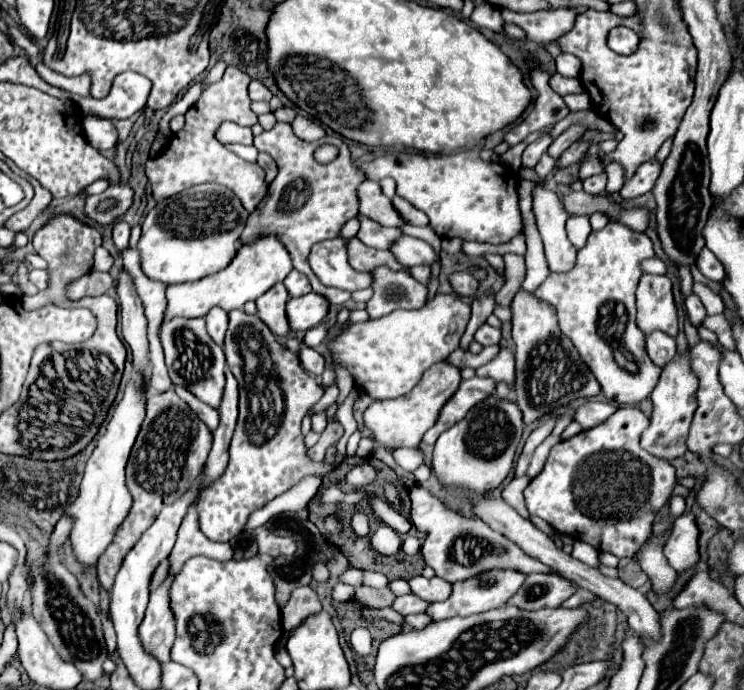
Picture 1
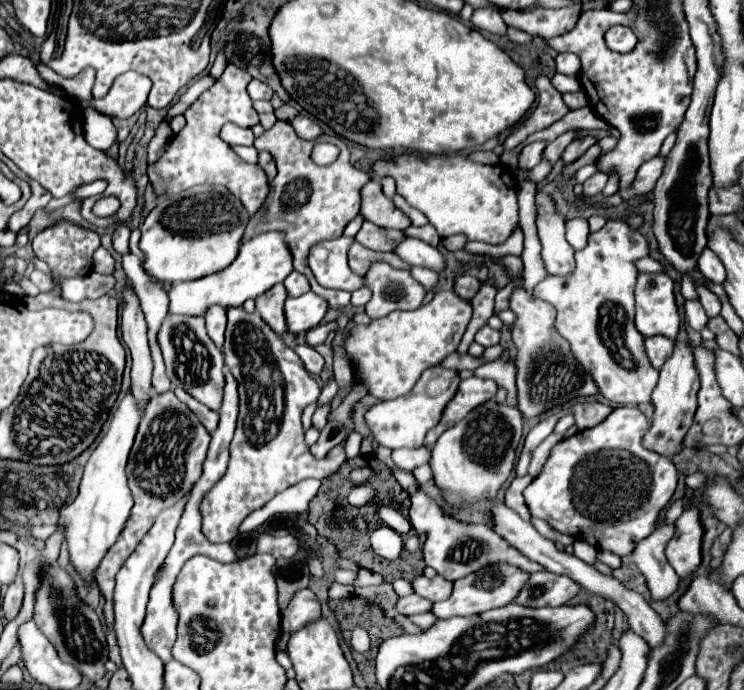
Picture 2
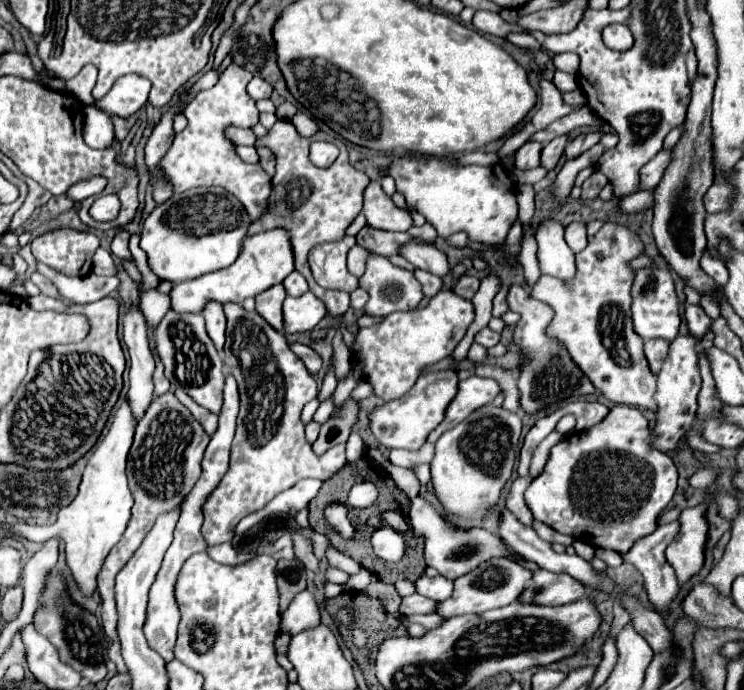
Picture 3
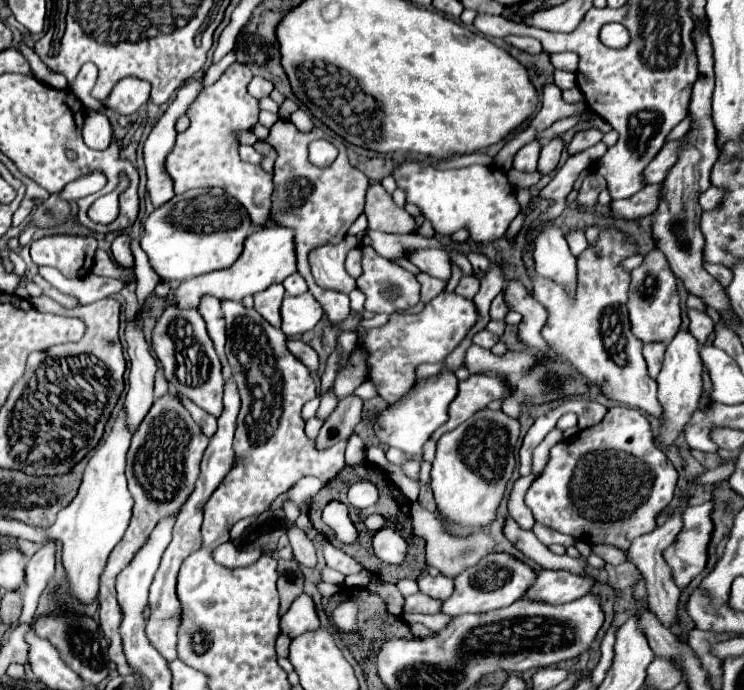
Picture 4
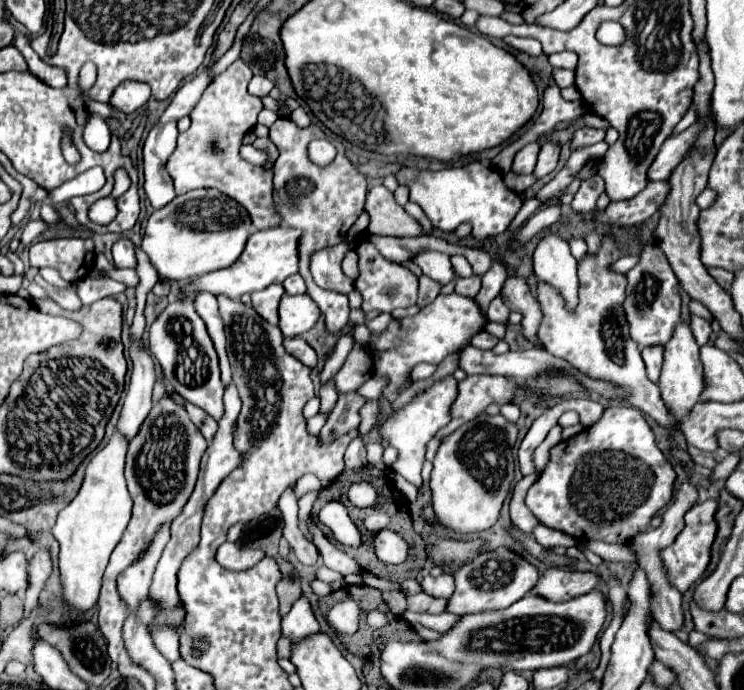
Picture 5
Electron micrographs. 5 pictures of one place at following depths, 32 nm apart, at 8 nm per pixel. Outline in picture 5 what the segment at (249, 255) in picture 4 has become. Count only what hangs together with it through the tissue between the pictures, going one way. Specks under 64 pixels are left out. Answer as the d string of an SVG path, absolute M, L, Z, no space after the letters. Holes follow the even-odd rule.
M274 226L274 228L254 232L246 242L244 252L230 268L204 274L204 276L184 284L180 288L184 294L184 300L194 302L200 292L210 292L214 296L224 294L228 298L238 300L242 294L252 294L252 292L268 288L274 282L282 282L284 278L298 272L298 238L300 238L300 232L290 226Z

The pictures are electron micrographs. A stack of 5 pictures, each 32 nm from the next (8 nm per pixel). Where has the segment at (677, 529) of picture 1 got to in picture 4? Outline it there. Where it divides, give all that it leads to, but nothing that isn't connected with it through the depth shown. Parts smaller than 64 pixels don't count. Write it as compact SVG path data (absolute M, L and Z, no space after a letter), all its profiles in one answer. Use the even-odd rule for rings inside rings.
M704 502L702 506L692 506L682 512L682 530L676 536L674 544L664 550L664 558L674 572L674 582L678 588L686 588L692 578L696 578L706 566L706 550L712 536L710 520L712 504Z

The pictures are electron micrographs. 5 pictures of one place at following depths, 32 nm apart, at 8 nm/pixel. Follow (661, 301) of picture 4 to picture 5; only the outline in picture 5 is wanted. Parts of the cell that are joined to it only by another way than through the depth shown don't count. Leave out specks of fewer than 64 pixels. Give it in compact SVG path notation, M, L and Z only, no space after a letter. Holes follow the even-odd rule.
M650 244L640 254L640 262L628 274L628 288L626 288L626 318L630 324L630 336L640 344L640 348L652 344L666 344L672 338L672 328L676 328L680 320L680 294L678 294L678 280L664 256L664 252Z

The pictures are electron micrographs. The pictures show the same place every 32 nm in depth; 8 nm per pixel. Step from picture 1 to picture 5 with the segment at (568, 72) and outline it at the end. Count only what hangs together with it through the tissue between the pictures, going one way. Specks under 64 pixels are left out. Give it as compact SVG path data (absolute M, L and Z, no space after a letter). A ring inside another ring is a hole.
M558 52L558 54L550 54L550 64L554 68L566 68L566 70L576 70L576 62L578 56L574 52Z

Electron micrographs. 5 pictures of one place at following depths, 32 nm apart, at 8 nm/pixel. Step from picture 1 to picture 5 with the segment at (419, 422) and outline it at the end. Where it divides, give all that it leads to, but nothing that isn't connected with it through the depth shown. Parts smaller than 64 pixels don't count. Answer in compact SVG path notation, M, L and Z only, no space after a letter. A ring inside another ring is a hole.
M446 376L440 382L434 382L430 388L422 390L420 394L416 394L404 408L388 414L380 428L380 436L382 440L386 440L390 446L394 446L400 452L400 460L398 466L394 466L394 470L398 474L402 474L408 482L420 486L422 478L420 478L420 470L424 464L424 452L426 452L426 444L432 440L432 436L450 422L450 406L456 400L456 378L454 376Z

